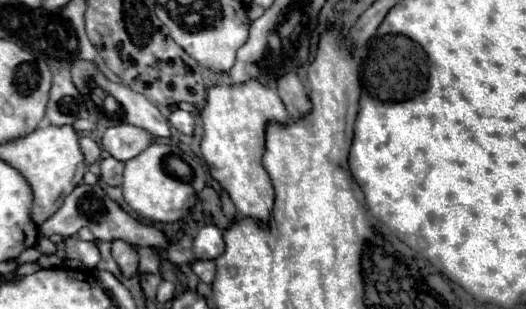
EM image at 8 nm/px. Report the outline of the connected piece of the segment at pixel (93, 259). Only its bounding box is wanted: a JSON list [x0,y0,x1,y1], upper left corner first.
[64,234,100,270]

